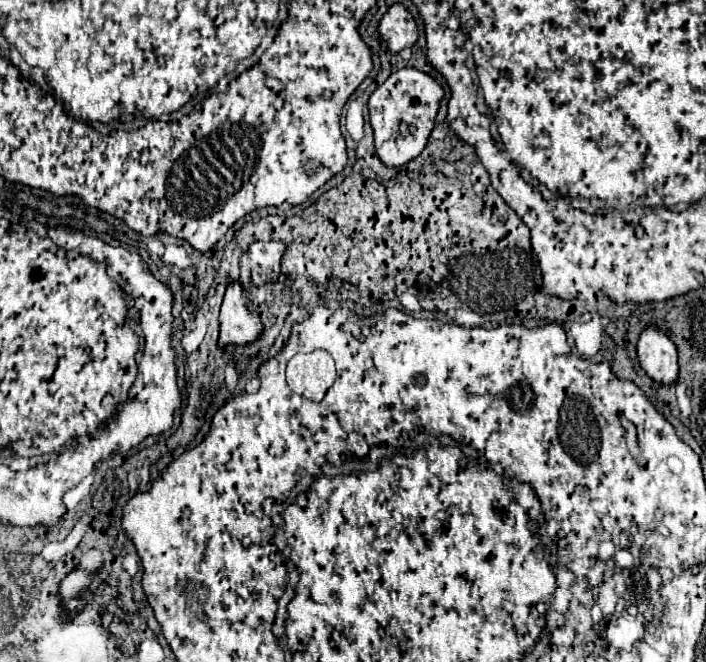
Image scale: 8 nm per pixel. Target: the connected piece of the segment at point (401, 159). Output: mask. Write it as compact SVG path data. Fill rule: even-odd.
M402 68L390 74L390 78L372 92L368 100L370 124L374 128L376 154L386 166L402 166L424 150L442 98L444 88L430 74L416 68Z

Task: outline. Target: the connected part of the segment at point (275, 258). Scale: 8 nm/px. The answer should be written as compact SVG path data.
M280 240L254 242L248 248L248 258L252 266L252 282L254 284L276 282L280 274L280 260L284 252L286 252L286 244Z

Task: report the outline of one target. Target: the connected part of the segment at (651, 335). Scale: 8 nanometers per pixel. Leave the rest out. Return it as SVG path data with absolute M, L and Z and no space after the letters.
M646 326L638 338L642 370L656 382L670 384L678 376L678 352L674 342L656 326Z

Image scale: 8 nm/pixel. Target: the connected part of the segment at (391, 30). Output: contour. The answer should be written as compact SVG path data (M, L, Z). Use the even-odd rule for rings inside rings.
M404 4L390 6L390 10L380 20L378 32L388 42L390 52L400 52L406 46L410 48L418 38L418 26L414 22L414 16Z

